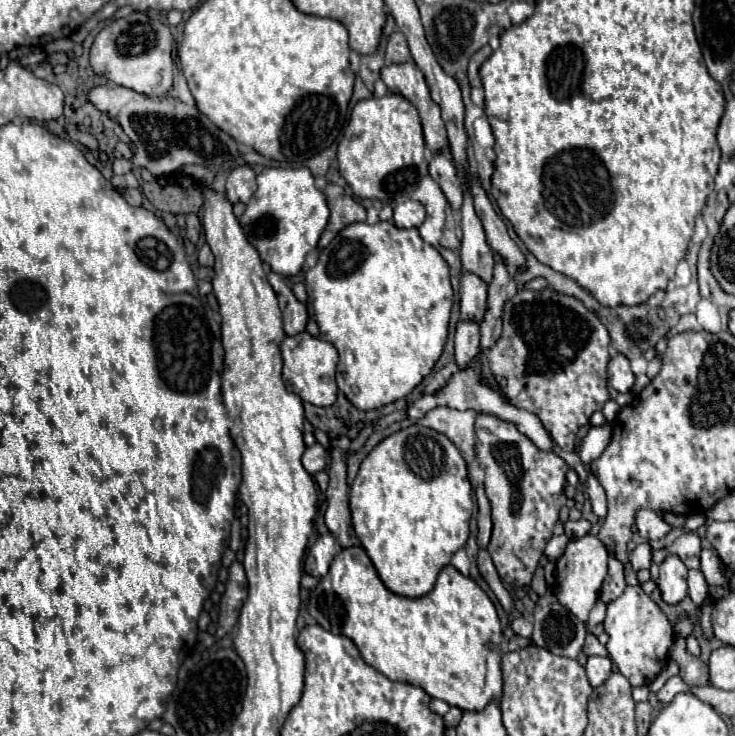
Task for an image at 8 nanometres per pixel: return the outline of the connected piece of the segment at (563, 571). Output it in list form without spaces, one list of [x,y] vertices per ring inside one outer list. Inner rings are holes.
[[[586,534],[582,538],[570,540],[564,554],[556,562],[554,594],[562,606],[566,606],[576,618],[586,622],[592,606],[598,600],[598,592],[600,592],[606,572],[608,572],[608,550],[596,536]]]

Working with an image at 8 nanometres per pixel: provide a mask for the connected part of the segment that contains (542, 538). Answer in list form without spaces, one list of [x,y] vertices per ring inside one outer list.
[[[480,414],[476,418],[476,456],[478,456],[478,464],[486,472],[484,488],[492,504],[494,526],[492,526],[492,540],[488,544],[488,552],[504,582],[518,586],[518,588],[528,586],[544,554],[544,546],[552,538],[552,528],[558,520],[558,512],[566,504],[564,482],[566,482],[568,466],[556,454],[538,450],[522,432],[518,432],[514,424],[502,422],[500,418],[486,416],[486,414]]]

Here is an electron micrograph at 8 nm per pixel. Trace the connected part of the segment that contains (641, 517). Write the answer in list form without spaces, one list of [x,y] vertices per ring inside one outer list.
[[[638,510],[636,528],[646,542],[662,540],[672,532],[672,526],[668,526],[668,522],[664,522],[664,518],[654,510]]]

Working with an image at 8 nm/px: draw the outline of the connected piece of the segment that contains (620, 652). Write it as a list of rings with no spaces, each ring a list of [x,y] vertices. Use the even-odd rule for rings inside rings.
[[[626,586],[622,596],[608,604],[604,620],[604,632],[608,634],[608,656],[618,670],[630,680],[632,686],[650,684],[666,664],[666,652],[674,640],[674,630],[662,610],[644,594],[640,586]]]

